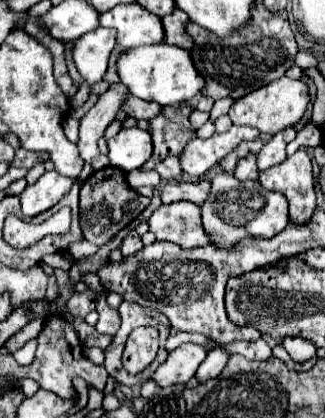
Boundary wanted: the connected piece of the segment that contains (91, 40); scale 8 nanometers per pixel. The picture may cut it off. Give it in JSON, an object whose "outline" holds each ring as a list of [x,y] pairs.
{"outline":[[[102,26],[74,40],[74,48],[72,48],[74,62],[76,62],[78,72],[84,78],[80,90],[74,96],[78,106],[82,106],[88,100],[92,86],[102,80],[108,68],[108,56],[114,46],[116,46],[116,30],[102,28]]]}

